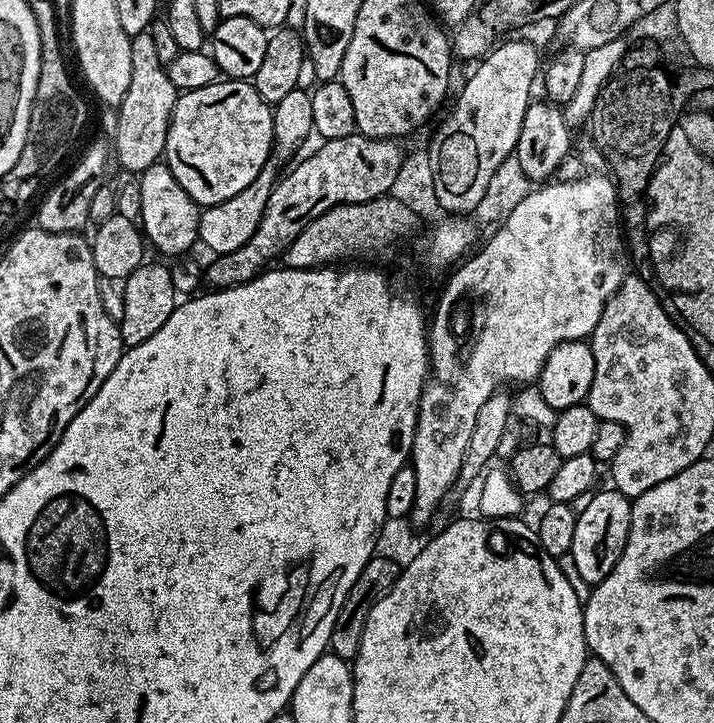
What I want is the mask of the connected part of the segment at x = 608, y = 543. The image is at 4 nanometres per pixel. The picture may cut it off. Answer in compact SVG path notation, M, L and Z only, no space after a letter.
M615 490L598 492L591 497L593 500L584 509L582 507L579 509L574 526L570 559L574 562L574 566L578 566L578 574L582 574L584 586L601 584L610 574L610 570L614 570L628 541L632 521L632 500L629 497Z

